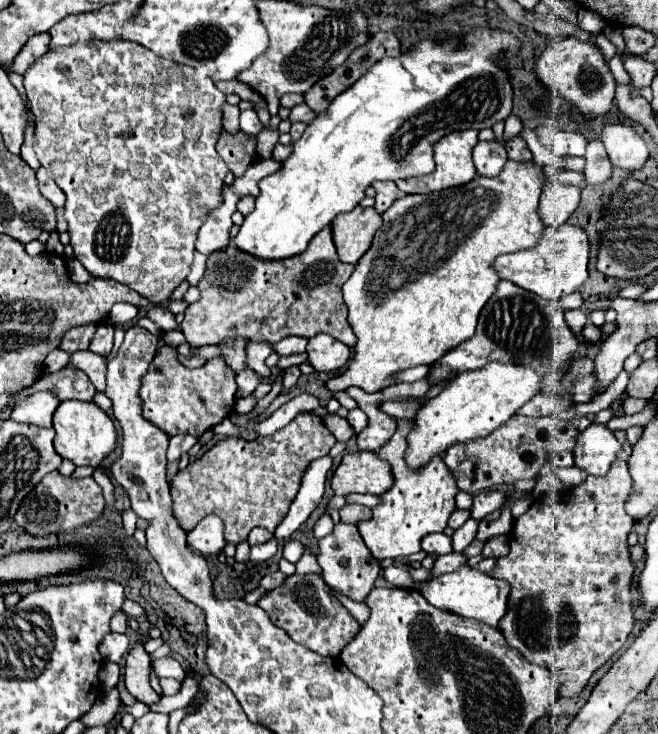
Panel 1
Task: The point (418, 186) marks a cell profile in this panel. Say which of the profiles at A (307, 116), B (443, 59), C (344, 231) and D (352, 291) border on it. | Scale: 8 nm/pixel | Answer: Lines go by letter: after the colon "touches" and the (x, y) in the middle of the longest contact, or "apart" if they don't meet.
A: apart
B: touches (433, 153)
C: apart
D: touches (441, 189)

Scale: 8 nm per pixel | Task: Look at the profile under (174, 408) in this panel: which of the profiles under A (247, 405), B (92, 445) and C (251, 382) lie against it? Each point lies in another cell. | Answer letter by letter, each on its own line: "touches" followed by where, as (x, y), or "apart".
A: touches (234, 404)
B: apart
C: touches (236, 385)

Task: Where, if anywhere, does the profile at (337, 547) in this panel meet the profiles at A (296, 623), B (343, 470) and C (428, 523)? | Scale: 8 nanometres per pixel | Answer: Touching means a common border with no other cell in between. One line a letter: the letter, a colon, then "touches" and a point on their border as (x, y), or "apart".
A: touches (325, 582)
B: apart
C: touches (365, 544)

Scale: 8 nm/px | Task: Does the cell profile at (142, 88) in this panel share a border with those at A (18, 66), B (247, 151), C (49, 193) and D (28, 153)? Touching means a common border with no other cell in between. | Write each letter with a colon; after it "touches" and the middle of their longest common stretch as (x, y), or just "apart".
A: touches (34, 61)
B: touches (218, 153)
C: touches (55, 183)
D: touches (33, 137)

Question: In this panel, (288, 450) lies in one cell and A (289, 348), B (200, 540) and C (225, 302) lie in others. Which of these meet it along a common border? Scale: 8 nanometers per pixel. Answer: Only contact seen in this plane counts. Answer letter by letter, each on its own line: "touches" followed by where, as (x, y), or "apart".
A: apart
B: touches (220, 520)
C: apart

